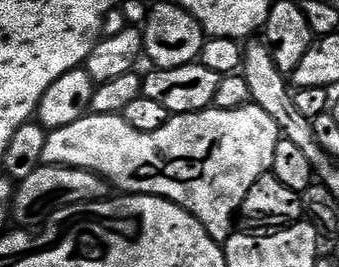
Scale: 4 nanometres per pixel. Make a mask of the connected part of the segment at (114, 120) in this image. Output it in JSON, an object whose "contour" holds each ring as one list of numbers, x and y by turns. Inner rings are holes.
{"contour":[[253,102,236,110,211,106,202,112,171,116,160,130,151,132,132,130,120,114,87,114,72,126,53,129,47,135,42,163,94,172,122,194,170,200,193,214,213,240,225,242,248,190,256,178,271,171,279,139,276,122]]}

